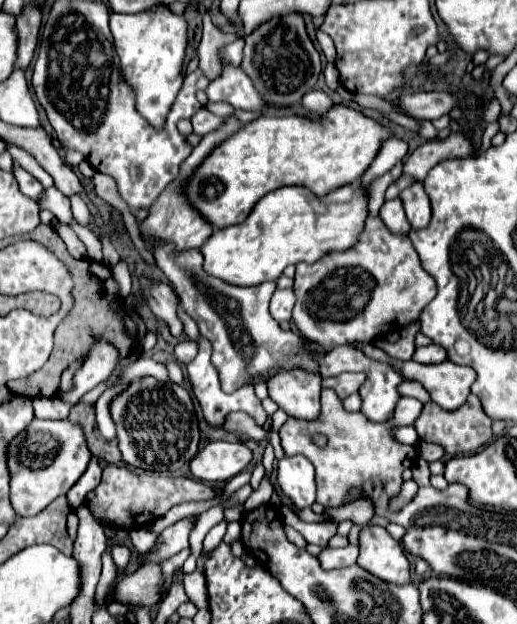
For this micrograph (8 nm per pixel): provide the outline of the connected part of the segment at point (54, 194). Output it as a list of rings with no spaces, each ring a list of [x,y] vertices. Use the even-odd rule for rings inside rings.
[[[50,187],[48,191],[44,191],[42,207],[52,211],[56,215],[56,219],[60,219],[60,223],[72,227],[72,219],[74,217],[72,217],[72,211],[70,211],[70,201],[56,187]]]

